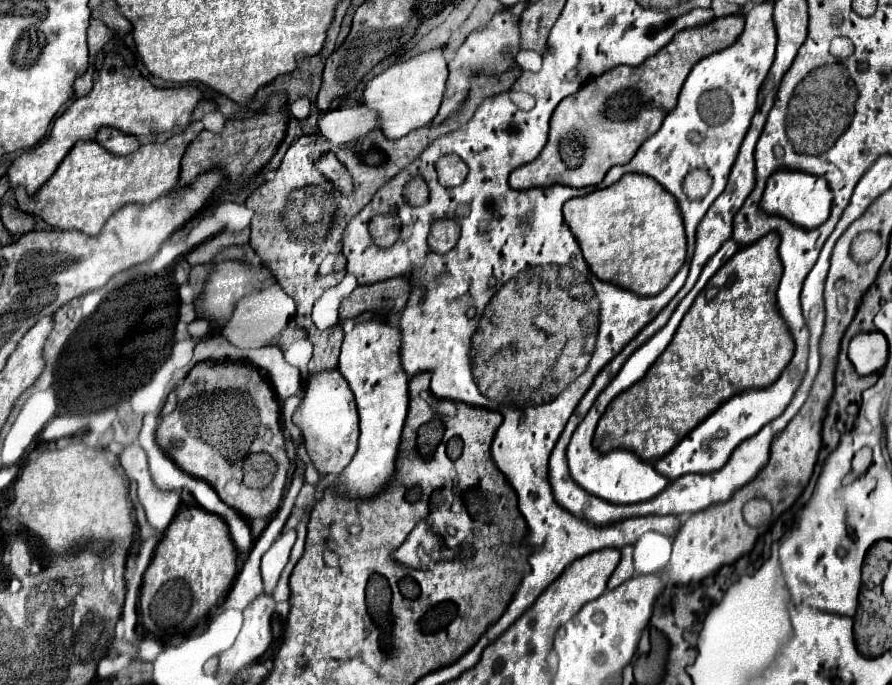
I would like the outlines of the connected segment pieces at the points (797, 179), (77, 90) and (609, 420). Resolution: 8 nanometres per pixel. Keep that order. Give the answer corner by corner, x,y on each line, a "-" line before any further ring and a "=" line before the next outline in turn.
776,171
768,179
764,195
760,199
760,207
768,215
784,217
796,227
802,227
806,231
820,227
830,217
830,205
832,205
832,191
828,189
828,181
824,177
814,177
800,171
=
88,67
88,71
78,79
78,81
75,81
74,83
74,98
80,98
92,89
93,87
93,73
94,69
92,67
=
768,233
756,243
740,249
708,283
706,289
718,287
718,295
710,299
706,289
696,297
690,311
684,315
674,339
666,351
648,369
646,377
620,393
604,411
594,433
594,447
600,453
614,449
628,449
642,461
656,461
668,455
674,445
696,429
708,415
712,415
730,397
748,389
766,389
786,369
794,355
794,341
776,307
776,289
782,277
782,263
778,257
778,233

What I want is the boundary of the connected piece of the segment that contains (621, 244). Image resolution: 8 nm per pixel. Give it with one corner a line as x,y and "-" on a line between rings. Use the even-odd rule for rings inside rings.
626,173
620,181
606,189
592,191
584,197
570,199
564,205
564,219
574,233
576,241
582,247
584,259
590,265
592,273
600,281
614,283
636,295
658,295
680,271
686,259
686,233
682,225
680,207
674,195
666,193
652,177
638,173

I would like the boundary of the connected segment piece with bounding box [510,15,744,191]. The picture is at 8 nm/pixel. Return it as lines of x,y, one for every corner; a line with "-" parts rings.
740,15
718,17
704,27
682,29
674,35
674,39
664,49
660,49
656,55
646,59
642,65
638,65
638,67
620,65
620,67
614,67
614,69
602,73
600,77
588,81
584,87
580,87
576,91
576,95
570,95
558,103
558,107
550,119
548,143
544,145
544,149
532,163
522,165
510,173
510,187
524,191
524,189
548,187
548,185
566,185
566,187
576,187
576,189
598,185
610,167
626,165
636,155
638,147
652,133
656,133
660,129
664,117
676,107
678,93
680,93
688,73
692,71
692,67
706,55
712,55
716,51
730,47
740,37
742,29
744,29
744,17
740,17

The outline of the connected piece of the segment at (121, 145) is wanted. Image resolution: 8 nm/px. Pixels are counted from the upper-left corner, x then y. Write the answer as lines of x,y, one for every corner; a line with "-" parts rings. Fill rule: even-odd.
102,127
96,135
96,141
114,155
128,155
140,147
140,141
132,135
126,135
112,127

